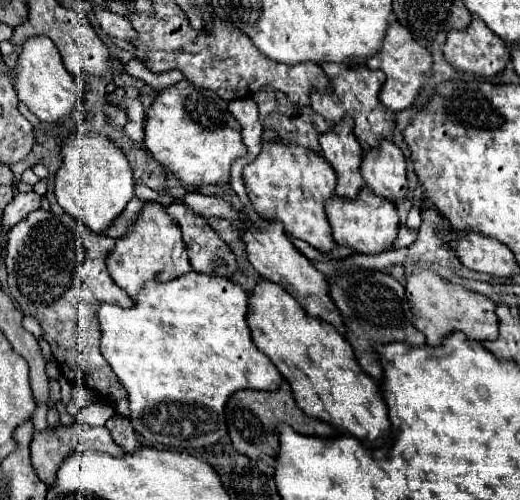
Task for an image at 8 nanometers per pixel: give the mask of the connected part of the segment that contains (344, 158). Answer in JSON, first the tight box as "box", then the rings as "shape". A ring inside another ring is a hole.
{"box":[320,119,364,199],"shape":[[[344,119],[340,127],[324,133],[320,137],[320,147],[324,157],[336,171],[336,193],[342,199],[356,199],[364,181],[360,175],[362,147],[354,135],[354,123],[350,119]]]}

